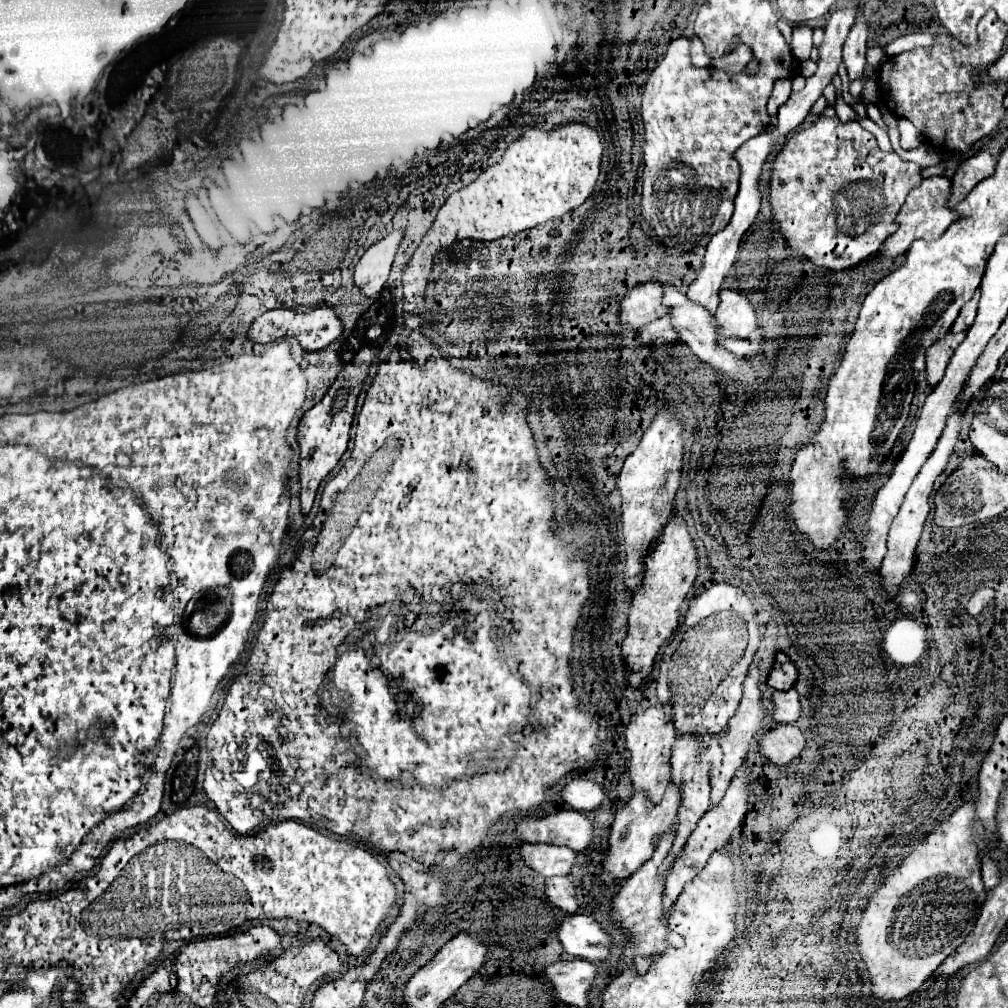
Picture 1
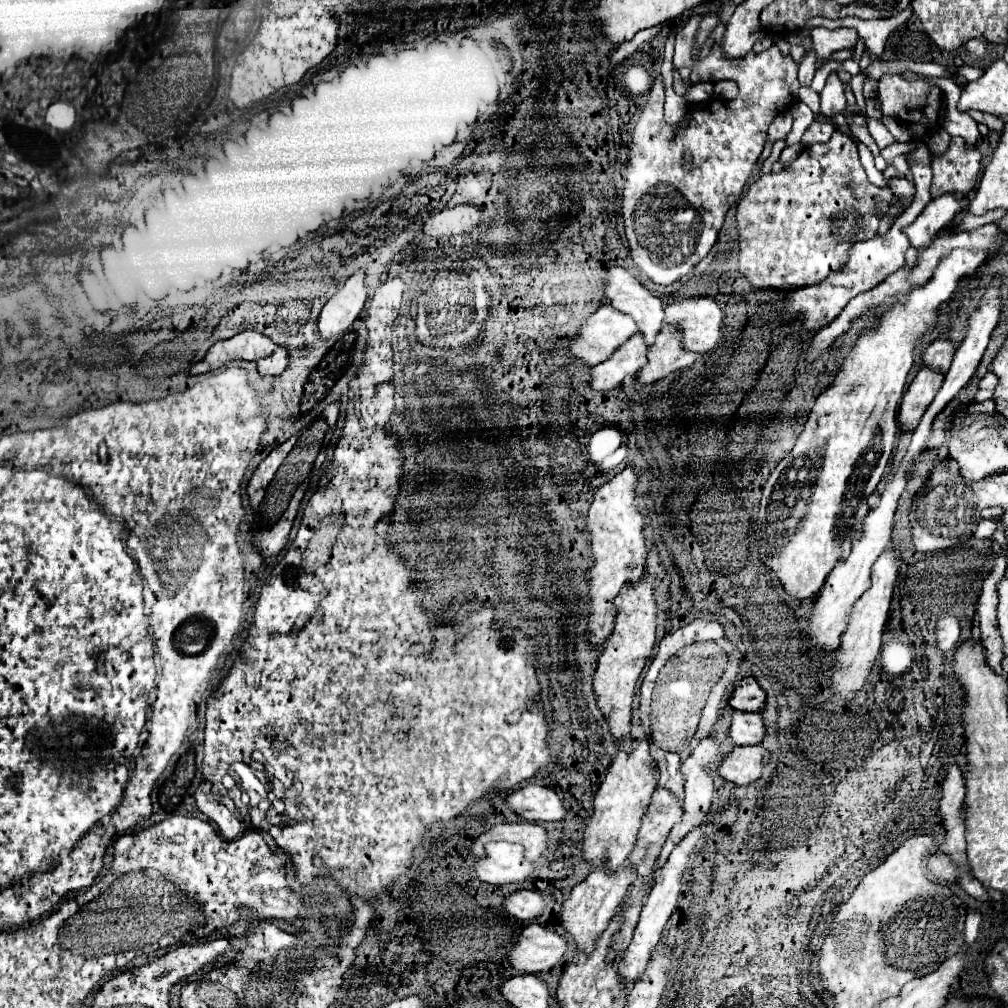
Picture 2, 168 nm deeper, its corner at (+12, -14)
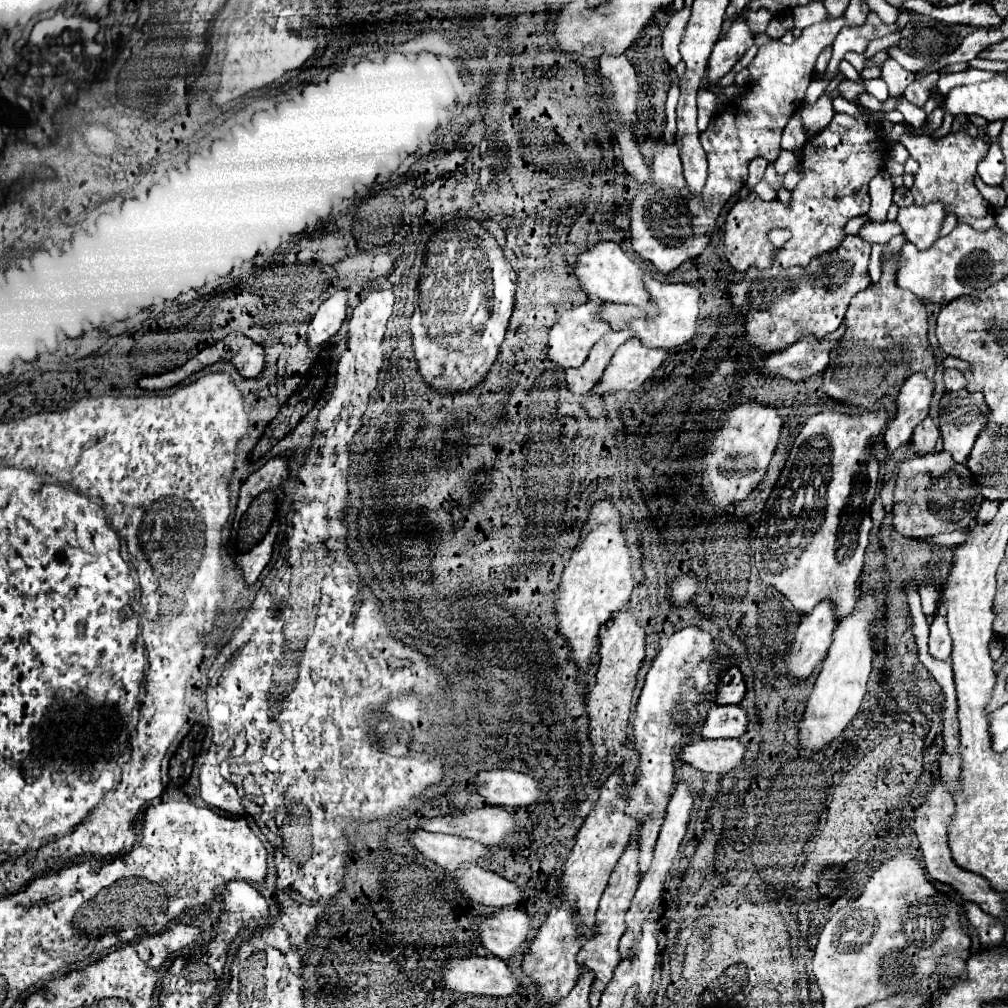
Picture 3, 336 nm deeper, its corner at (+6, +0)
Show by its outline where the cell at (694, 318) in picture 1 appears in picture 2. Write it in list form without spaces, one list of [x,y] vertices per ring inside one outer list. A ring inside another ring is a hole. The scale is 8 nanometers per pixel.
[[[610,268],[606,280],[606,298],[620,312],[630,314],[648,344],[654,344],[664,324],[664,306],[624,268]]]

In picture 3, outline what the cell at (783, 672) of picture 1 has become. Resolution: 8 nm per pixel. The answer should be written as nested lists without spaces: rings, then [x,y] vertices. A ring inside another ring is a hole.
[[[730,666],[728,670],[724,670],[720,674],[718,692],[716,692],[714,702],[722,704],[722,706],[724,704],[738,704],[744,698],[744,692],[746,692],[746,684],[744,684],[744,678],[742,678],[738,666]]]

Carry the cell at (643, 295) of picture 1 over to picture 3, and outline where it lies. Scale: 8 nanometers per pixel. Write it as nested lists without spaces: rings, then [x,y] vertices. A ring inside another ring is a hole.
[[[588,300],[586,304],[564,312],[564,314],[554,322],[554,326],[552,326],[550,332],[548,332],[548,346],[546,346],[546,358],[548,358],[550,362],[554,362],[556,366],[560,366],[560,368],[564,368],[564,370],[566,370],[566,368],[578,368],[578,366],[582,366],[582,362],[588,358],[590,348],[592,348],[606,332],[612,330],[606,322],[602,322],[602,320],[596,318],[594,312],[596,312],[598,304],[600,304],[600,300],[594,300],[594,302]]]

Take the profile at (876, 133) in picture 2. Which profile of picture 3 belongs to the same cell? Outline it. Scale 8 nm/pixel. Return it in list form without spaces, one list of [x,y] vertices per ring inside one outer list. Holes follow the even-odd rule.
[[[958,132],[944,136],[940,140],[928,136],[908,136],[904,134],[900,140],[910,156],[920,164],[914,184],[910,188],[916,206],[926,206],[930,202],[942,202],[946,214],[954,214],[958,222],[970,224],[974,230],[990,230],[996,226],[994,208],[976,188],[976,166],[988,154],[990,144],[982,138],[972,138],[968,132]]]

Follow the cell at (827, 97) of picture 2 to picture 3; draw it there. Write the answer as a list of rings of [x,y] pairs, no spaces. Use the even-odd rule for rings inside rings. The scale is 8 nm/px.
[[[822,94],[816,104],[810,104],[810,106],[802,106],[800,108],[800,118],[802,118],[802,128],[808,136],[814,136],[818,134],[822,128],[826,128],[826,124],[830,122],[830,118],[834,116],[834,110],[832,110],[832,100],[828,94]]]

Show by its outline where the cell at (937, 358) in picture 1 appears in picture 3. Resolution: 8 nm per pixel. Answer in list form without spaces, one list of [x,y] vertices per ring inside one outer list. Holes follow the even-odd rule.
[[[912,374],[900,388],[896,398],[896,414],[890,418],[884,432],[886,452],[892,454],[902,444],[910,442],[912,430],[928,416],[934,382],[924,374]]]

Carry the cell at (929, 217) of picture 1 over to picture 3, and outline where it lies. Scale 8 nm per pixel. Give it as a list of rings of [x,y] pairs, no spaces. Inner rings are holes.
[[[846,236],[834,254],[822,254],[822,258],[814,258],[810,266],[782,268],[778,262],[774,262],[770,270],[746,270],[728,288],[732,312],[746,320],[742,334],[744,346],[772,354],[790,348],[794,342],[806,336],[820,340],[832,334],[842,324],[850,298],[870,286],[870,248],[872,244],[864,242],[862,238]]]

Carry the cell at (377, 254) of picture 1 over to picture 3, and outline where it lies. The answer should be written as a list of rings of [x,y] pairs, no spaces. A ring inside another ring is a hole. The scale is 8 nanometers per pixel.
[[[336,290],[314,314],[308,334],[306,334],[306,344],[308,348],[316,348],[318,344],[326,342],[332,338],[342,322],[346,320],[346,290]]]

